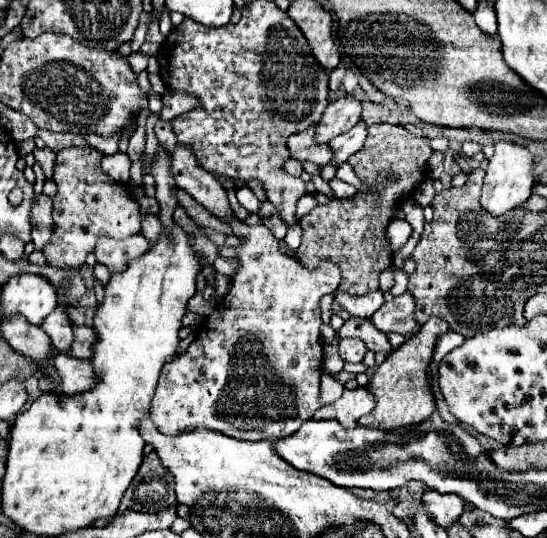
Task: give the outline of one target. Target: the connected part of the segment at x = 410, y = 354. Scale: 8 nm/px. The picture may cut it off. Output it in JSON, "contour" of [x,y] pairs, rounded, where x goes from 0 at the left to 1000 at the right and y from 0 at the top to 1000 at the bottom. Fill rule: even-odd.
{"contour":[[[786,589],[768,608],[768,619],[753,623],[731,649],[717,652],[717,660],[709,660],[698,678],[691,678],[687,693],[673,708],[673,719],[680,719],[680,734],[687,738],[687,760],[658,775],[654,790],[676,794],[676,797],[717,801],[728,794],[768,790],[790,771],[790,764],[797,760],[797,745],[793,745],[786,708],[782,708],[782,678],[786,678],[801,623],[819,612],[823,608],[815,597],[804,597],[804,589]]]}

